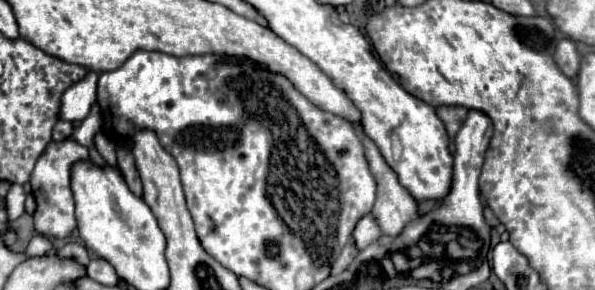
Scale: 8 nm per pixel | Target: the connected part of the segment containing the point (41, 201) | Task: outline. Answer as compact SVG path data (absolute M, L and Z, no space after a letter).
M72 138L64 142L50 142L42 156L38 158L32 176L30 176L30 186L32 194L36 198L36 212L34 212L34 228L46 238L68 238L70 232L76 228L76 218L74 218L74 196L70 190L70 170L72 164L78 160L86 160L88 150L74 142Z

